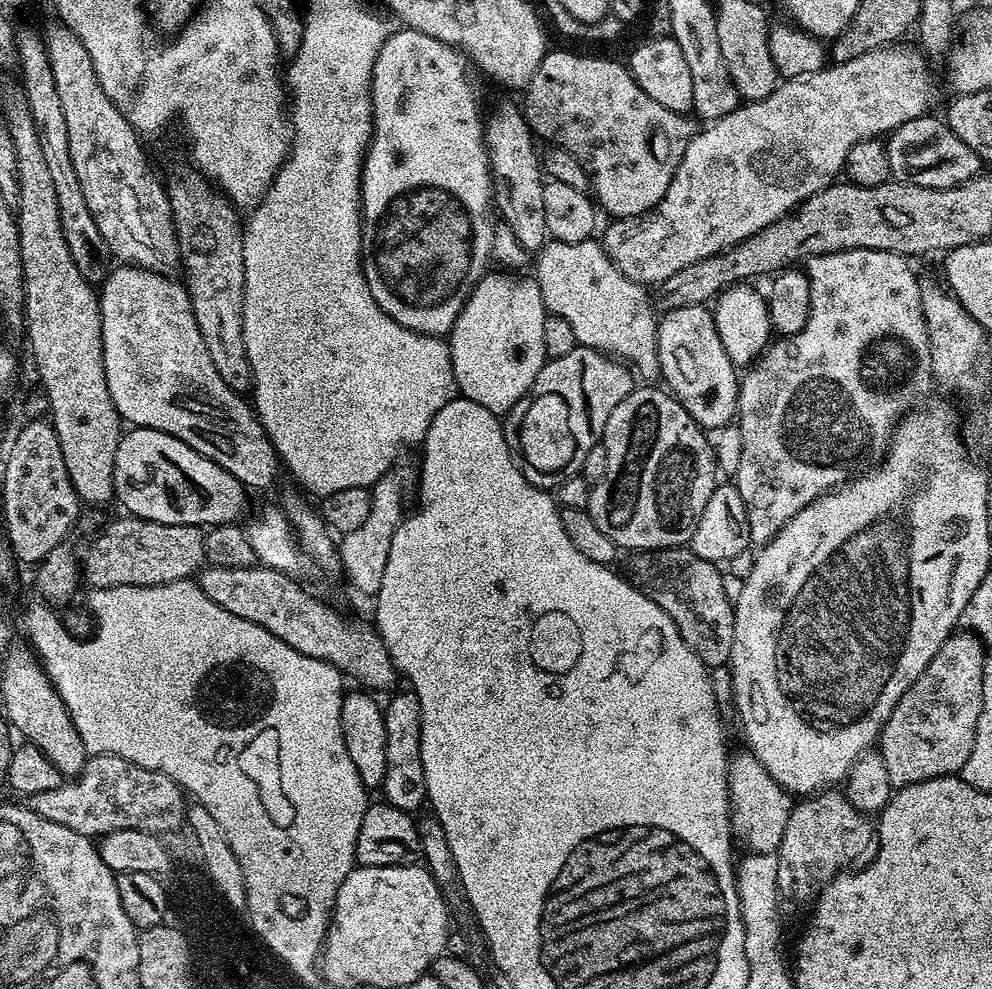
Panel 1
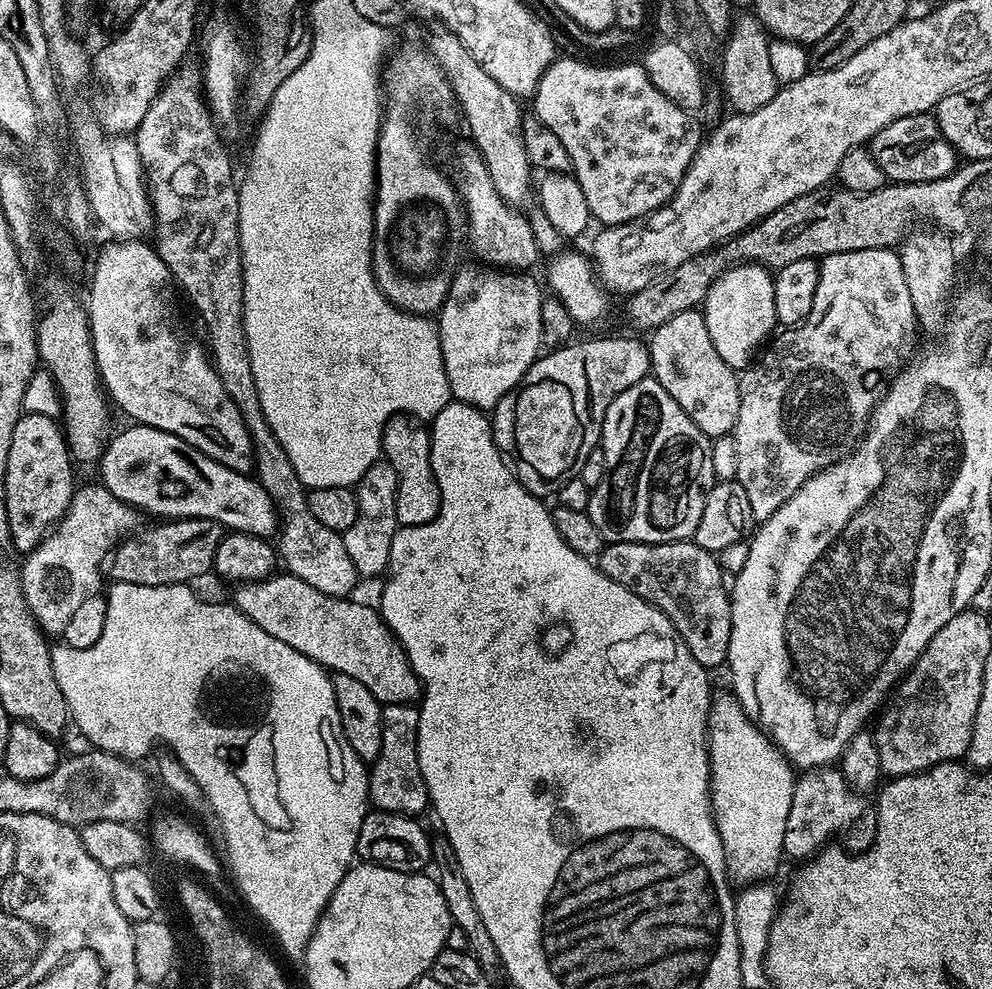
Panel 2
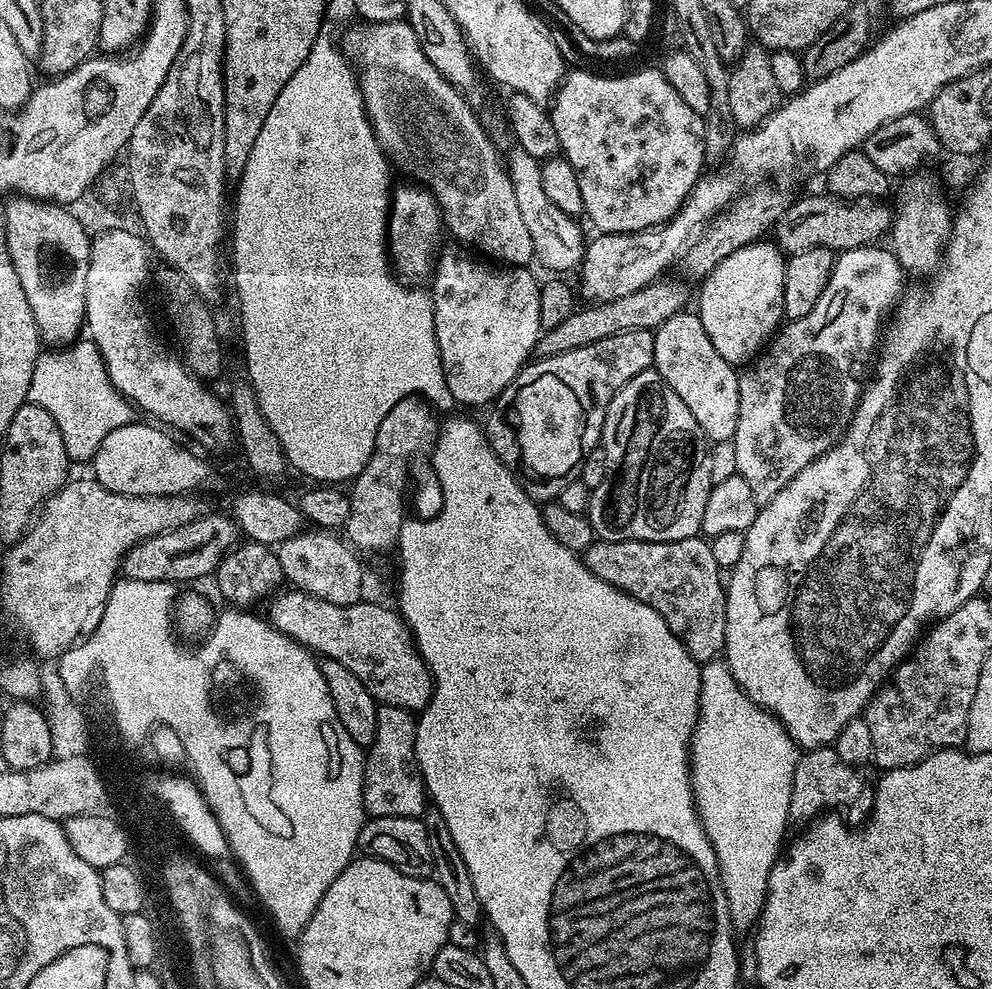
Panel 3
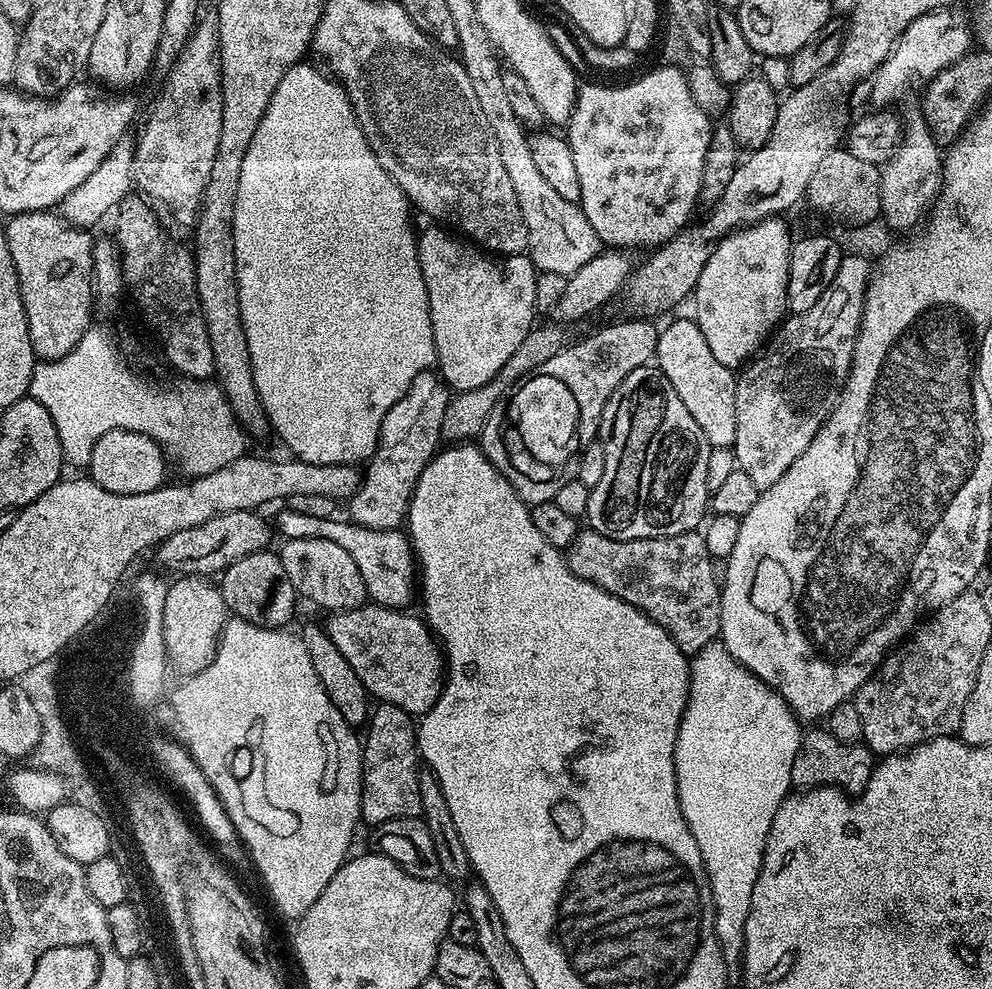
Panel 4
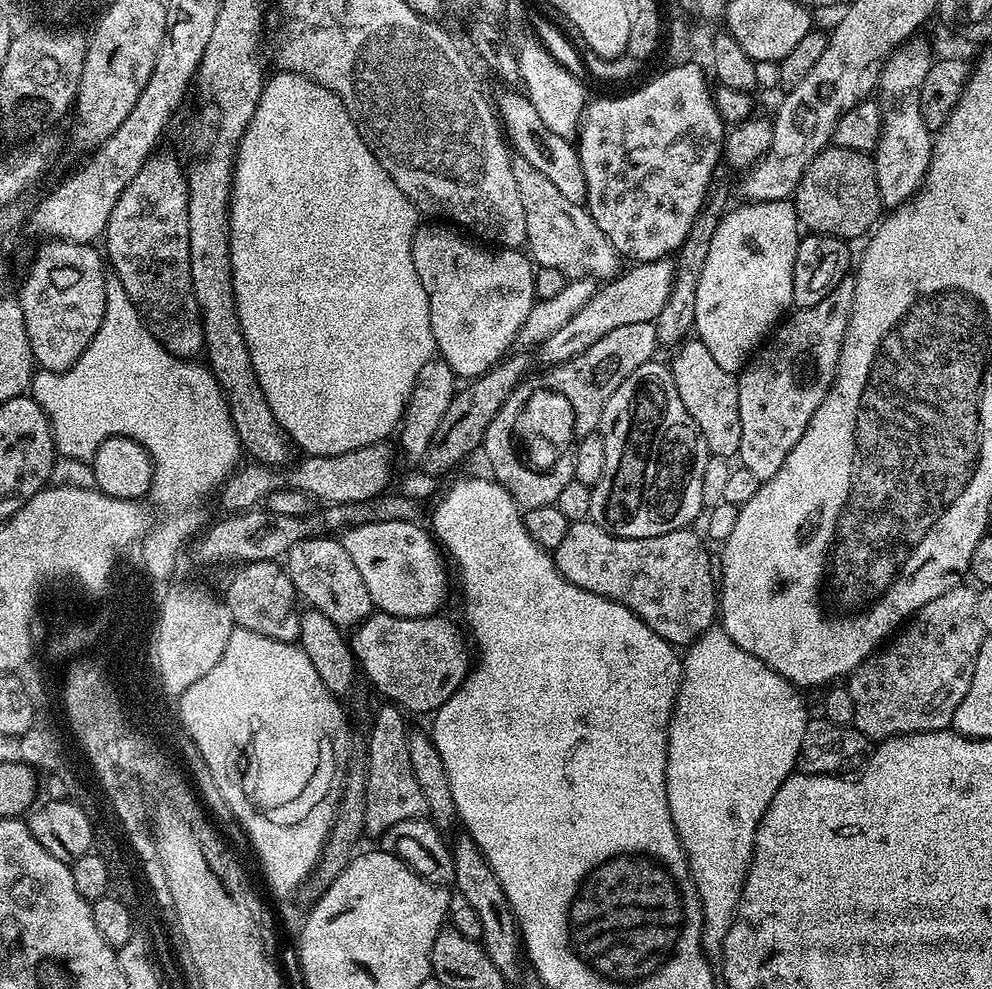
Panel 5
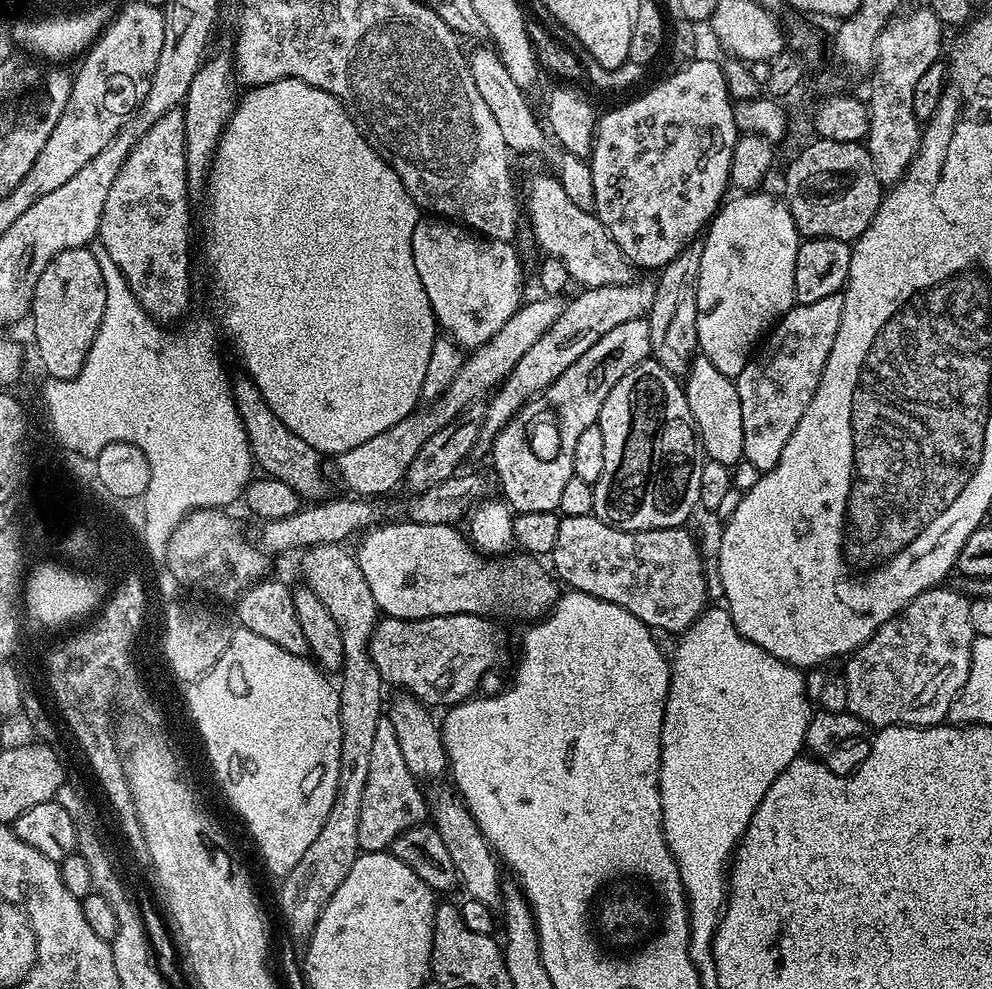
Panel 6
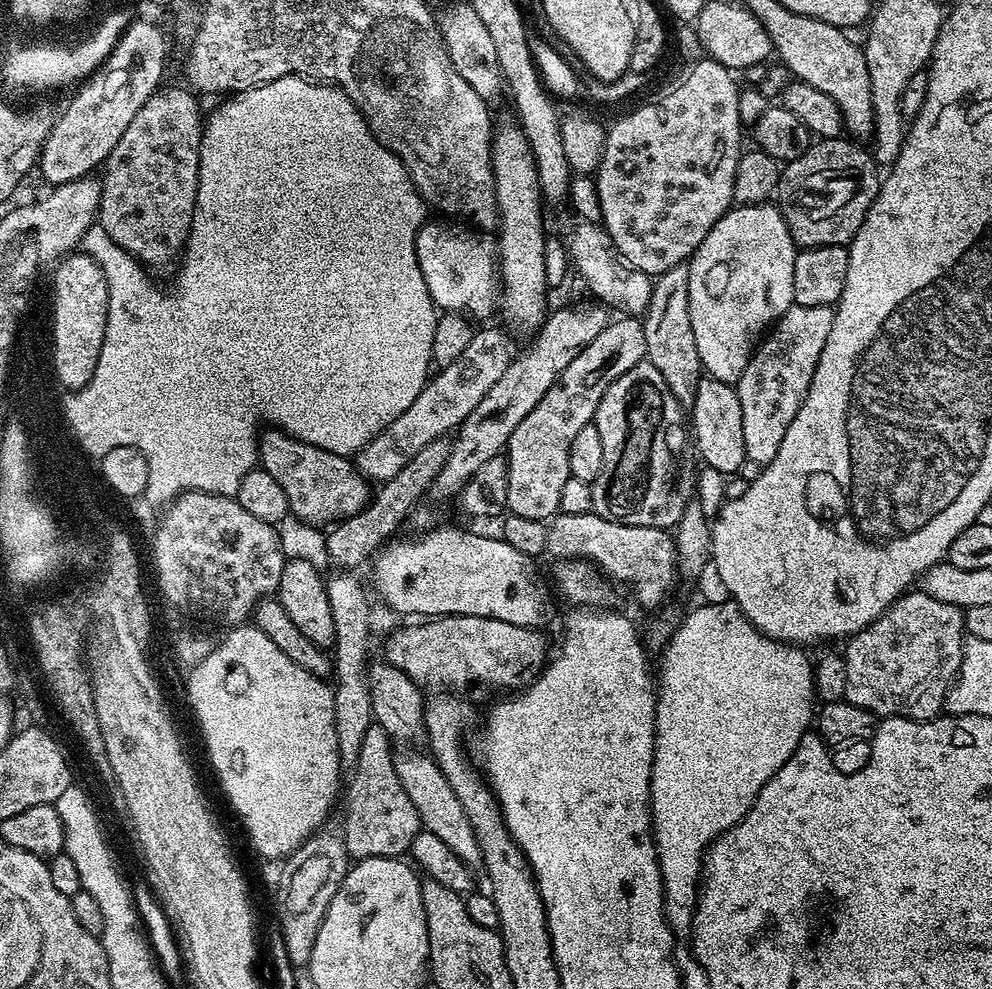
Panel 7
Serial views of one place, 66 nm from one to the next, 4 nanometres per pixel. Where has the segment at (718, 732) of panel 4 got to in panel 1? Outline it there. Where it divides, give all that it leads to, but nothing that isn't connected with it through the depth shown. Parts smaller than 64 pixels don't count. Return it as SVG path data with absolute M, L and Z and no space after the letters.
M743 750L731 757L728 765L728 803L732 835L745 844L749 853L773 852L782 842L786 822L792 813L793 797L770 778L770 774L753 756L751 751Z

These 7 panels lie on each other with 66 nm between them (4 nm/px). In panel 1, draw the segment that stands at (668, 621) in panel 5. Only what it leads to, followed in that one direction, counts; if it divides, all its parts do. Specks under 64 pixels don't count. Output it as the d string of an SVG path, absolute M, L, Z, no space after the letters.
M688 546L640 550L633 556L631 583L670 614L686 646L709 670L725 667L732 659L736 609L734 601L726 598L726 586L722 586L724 572L706 558L698 558Z

